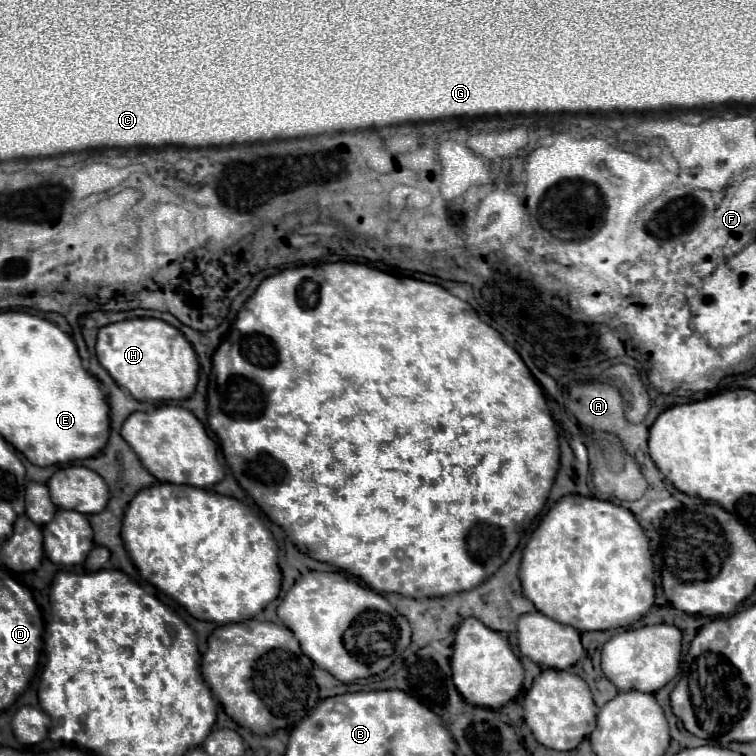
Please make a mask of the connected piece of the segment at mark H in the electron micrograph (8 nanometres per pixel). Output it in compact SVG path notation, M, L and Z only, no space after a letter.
M126 319L98 331L96 355L112 379L138 401L188 399L198 383L198 357L188 339L160 319Z

